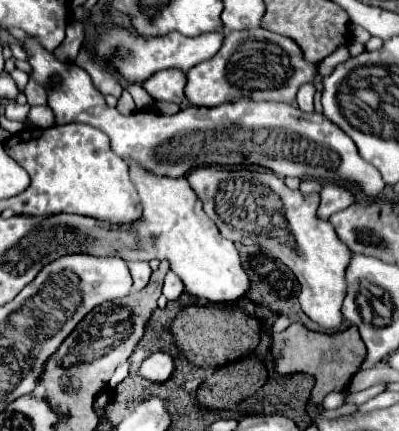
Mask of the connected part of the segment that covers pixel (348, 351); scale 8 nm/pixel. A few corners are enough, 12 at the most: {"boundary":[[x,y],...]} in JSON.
{"boundary":[[300,321],[272,335],[276,373],[312,375],[310,399],[348,387],[366,359],[356,325],[326,335]]}

